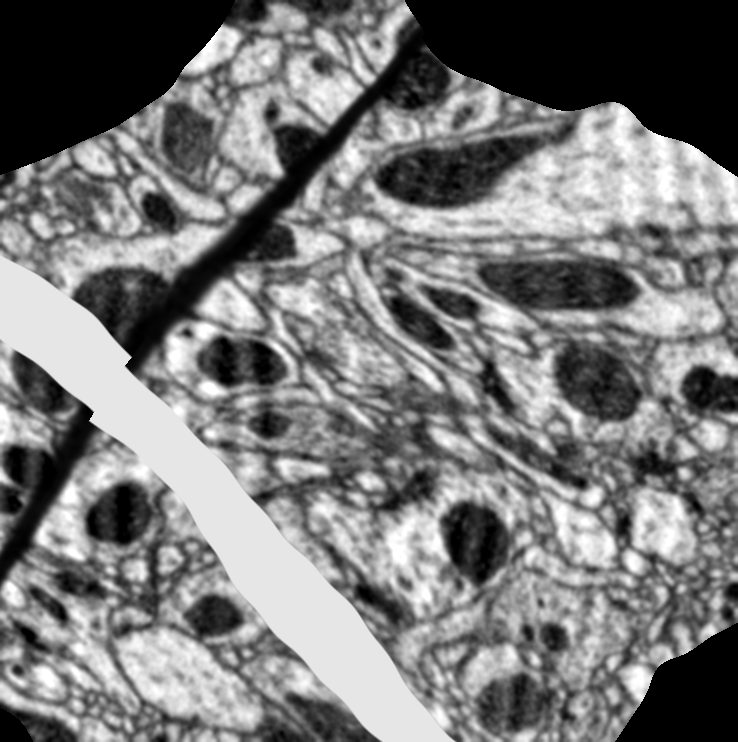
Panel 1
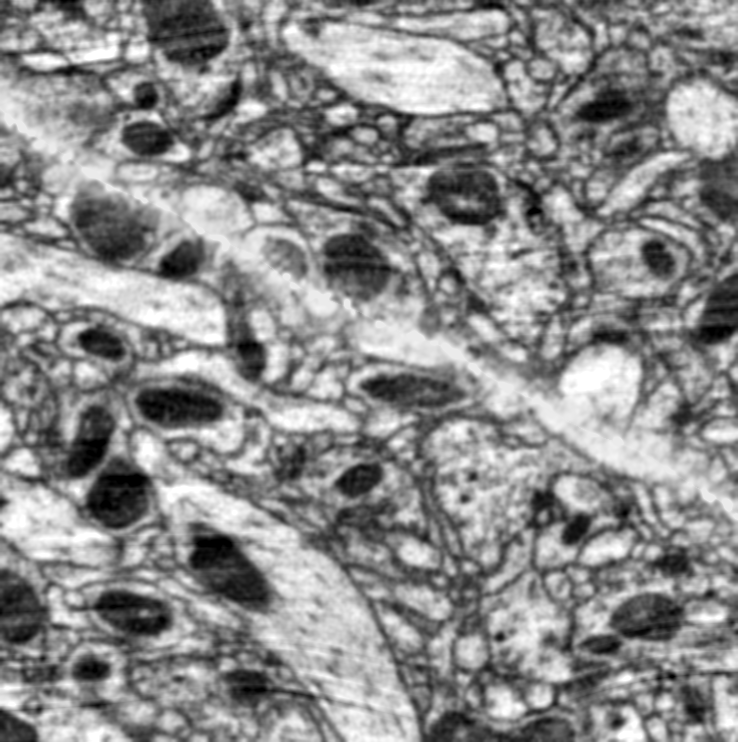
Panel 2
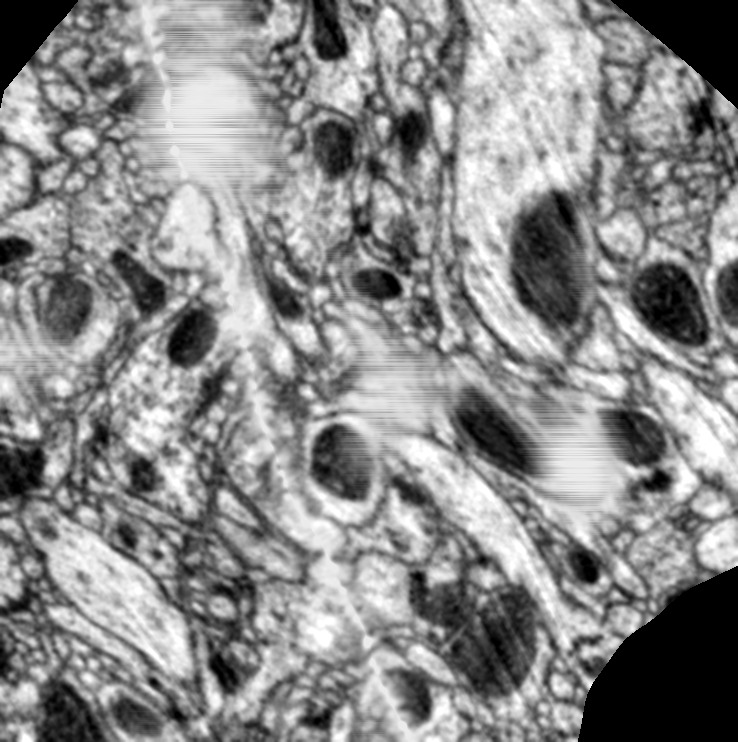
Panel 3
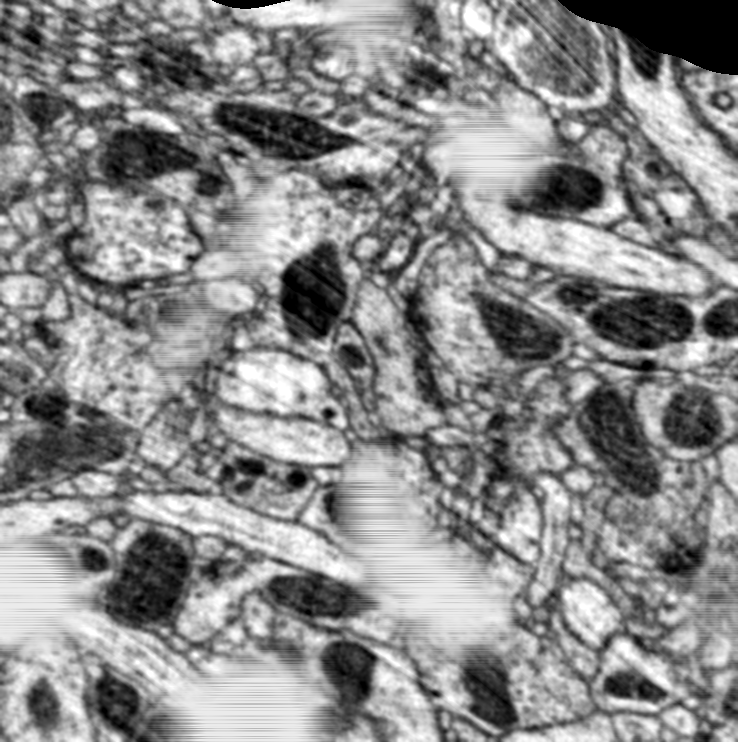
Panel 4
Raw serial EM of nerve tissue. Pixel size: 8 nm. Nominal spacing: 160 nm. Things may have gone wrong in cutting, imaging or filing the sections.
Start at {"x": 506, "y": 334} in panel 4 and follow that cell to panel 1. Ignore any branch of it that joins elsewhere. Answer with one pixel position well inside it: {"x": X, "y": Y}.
{"x": 217, "y": 602}

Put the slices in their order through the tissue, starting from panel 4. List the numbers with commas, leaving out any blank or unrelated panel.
4, 1, 3, 2

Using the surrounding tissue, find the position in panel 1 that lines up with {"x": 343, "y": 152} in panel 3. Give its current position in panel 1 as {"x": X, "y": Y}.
{"x": 588, "y": 366}

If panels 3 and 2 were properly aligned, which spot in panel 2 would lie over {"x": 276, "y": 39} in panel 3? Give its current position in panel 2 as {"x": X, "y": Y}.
{"x": 608, "y": 603}

